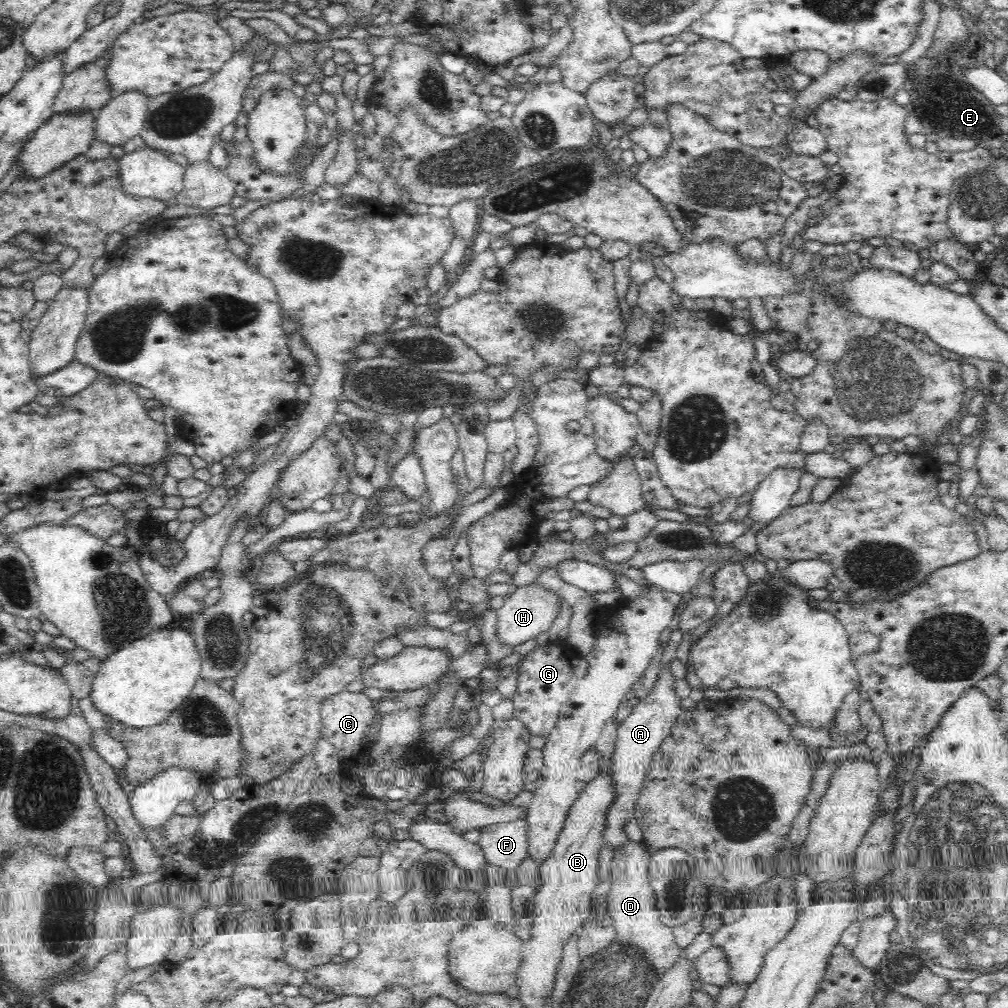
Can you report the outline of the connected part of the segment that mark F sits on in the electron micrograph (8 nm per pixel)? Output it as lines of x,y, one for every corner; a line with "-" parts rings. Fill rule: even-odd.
525,820
492,824
482,829
477,844
490,866
501,870
501,883
518,886
518,868
529,856
528,826

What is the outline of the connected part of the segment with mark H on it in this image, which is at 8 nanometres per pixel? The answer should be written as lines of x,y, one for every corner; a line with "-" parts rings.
535,583
524,586
524,588
511,589
504,605
496,611
496,638
498,642
513,648
548,631
559,615
562,603
564,602
553,591

